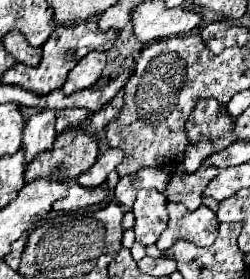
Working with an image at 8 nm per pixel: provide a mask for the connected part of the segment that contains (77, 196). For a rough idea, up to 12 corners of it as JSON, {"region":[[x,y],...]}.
{"region":[[72,181],[54,211],[78,211],[108,197],[106,183],[86,189]]}

